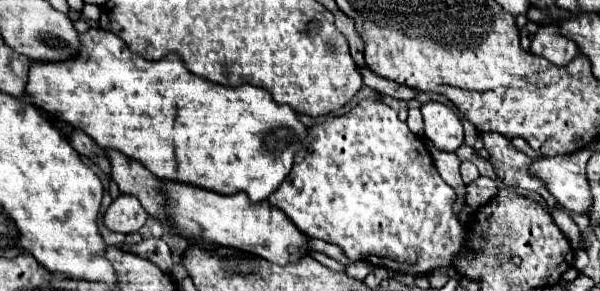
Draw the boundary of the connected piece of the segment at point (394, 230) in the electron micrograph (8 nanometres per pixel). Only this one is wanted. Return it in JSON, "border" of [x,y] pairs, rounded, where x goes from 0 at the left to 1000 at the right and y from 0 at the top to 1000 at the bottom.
{"border":[[[612,340],[612,347],[602,347],[595,368],[588,368],[578,395],[545,402],[538,423],[528,423],[525,436],[518,436],[512,450],[512,505],[502,526],[495,526],[482,608],[465,636],[465,649],[455,663],[455,677],[448,677],[448,698],[455,711],[468,718],[515,814],[565,842],[585,897],[595,897],[595,890],[612,897],[618,911],[642,918],[642,924],[652,924],[658,938],[672,938],[672,945],[708,945],[708,938],[722,938],[732,918],[752,918],[755,911],[755,869],[762,869],[762,856],[768,856],[768,842],[775,842],[775,787],[755,725],[758,684],[762,684],[758,656],[735,615],[735,601],[725,581],[725,560],[722,560],[712,505],[705,498],[705,485],[682,450],[678,423],[665,416],[662,388],[648,361]]]}

